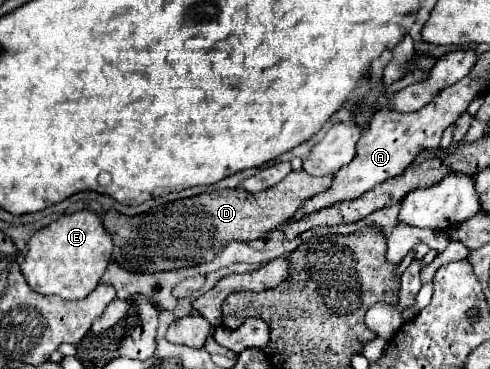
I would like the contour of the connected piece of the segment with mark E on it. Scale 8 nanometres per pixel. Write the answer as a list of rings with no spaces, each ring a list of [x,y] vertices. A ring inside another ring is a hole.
[[[76,211],[72,215],[62,215],[58,221],[52,221],[50,225],[36,231],[26,243],[26,253],[24,251],[20,253],[18,263],[24,279],[34,291],[42,295],[58,295],[62,299],[74,301],[92,293],[92,289],[100,283],[102,273],[106,271],[110,259],[112,259],[112,237],[106,233],[100,217],[94,211]]]

